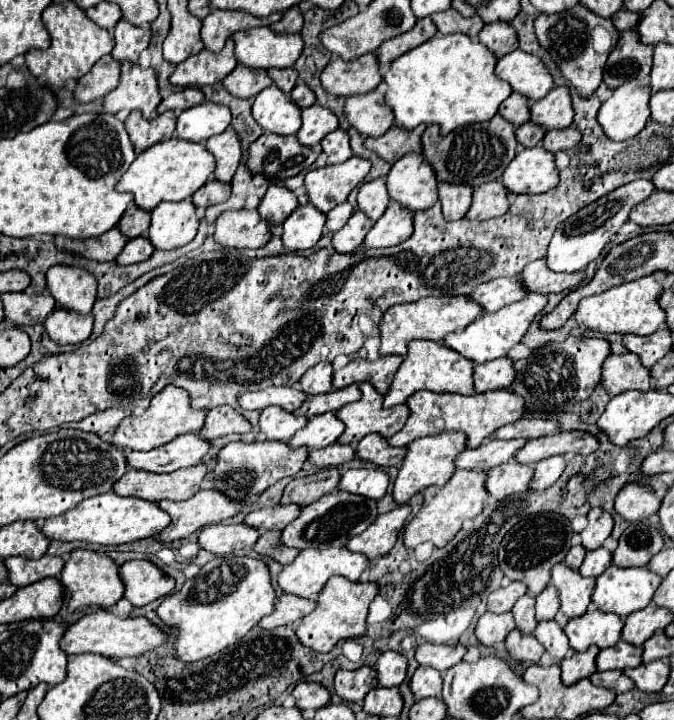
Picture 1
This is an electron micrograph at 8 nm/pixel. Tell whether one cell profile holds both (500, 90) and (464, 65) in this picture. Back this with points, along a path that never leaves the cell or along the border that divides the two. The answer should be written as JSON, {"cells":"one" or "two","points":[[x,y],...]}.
{"cells":"one","points":[[482,81]]}

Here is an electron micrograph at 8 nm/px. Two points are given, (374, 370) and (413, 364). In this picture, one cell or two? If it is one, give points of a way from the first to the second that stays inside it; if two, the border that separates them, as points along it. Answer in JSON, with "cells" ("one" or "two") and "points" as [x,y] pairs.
{"cells":"two","points":[[384,396],[388,392],[388,389],[392,384],[393,376],[396,374],[397,368],[400,367],[400,365],[402,364],[403,356]]}

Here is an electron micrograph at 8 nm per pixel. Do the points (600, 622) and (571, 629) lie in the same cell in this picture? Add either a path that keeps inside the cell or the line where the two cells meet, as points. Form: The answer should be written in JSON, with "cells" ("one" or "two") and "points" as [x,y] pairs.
{"cells":"one","points":[[599,623],[582,627]]}

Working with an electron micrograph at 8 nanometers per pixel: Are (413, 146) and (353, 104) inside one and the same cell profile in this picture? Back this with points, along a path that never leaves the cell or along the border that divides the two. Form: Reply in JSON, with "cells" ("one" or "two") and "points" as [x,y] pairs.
{"cells":"two","points":[[365,138],[381,137],[382,135],[384,135],[384,133],[386,133],[386,131],[388,131],[388,129],[391,129],[395,124]]}

